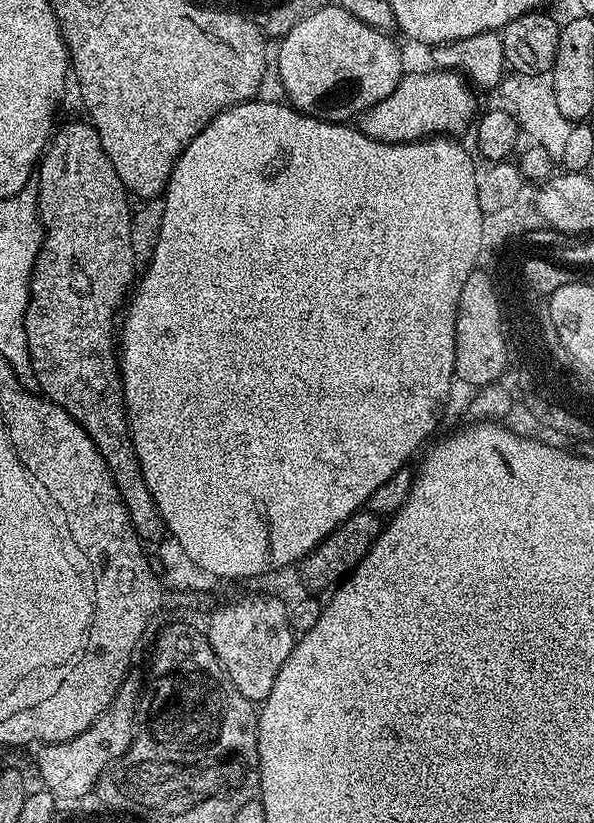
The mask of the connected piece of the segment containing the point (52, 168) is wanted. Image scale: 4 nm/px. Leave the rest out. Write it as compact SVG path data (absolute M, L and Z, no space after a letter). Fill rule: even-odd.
M61 123L38 165L40 184L36 188L36 197L40 203L40 225L44 227L44 247L40 249L36 265L32 268L24 329L39 391L62 406L62 410L66 410L66 414L70 414L70 418L86 430L114 477L118 494L122 494L132 528L141 541L149 542L163 537L166 529L154 502L154 494L150 494L146 478L142 478L142 466L132 445L118 359L118 317L138 276L136 252L132 249L132 208L128 205L130 193L122 178L118 178L118 170L114 170L110 158L106 158L106 150L102 150L96 129L91 123L83 123Z

